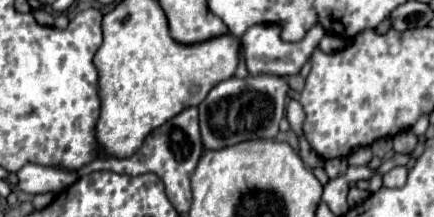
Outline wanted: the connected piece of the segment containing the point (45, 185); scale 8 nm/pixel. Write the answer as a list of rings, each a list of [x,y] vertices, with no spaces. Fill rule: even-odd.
[[[25,165],[17,171],[17,187],[25,193],[45,193],[45,191],[63,191],[77,181],[77,173],[61,171],[55,167],[43,165]]]

